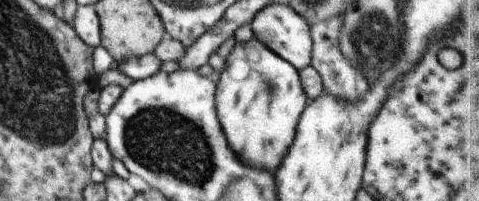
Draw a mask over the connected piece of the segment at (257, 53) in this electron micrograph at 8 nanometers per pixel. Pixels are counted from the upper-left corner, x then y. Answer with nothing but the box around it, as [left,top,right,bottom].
[215,36,309,171]

